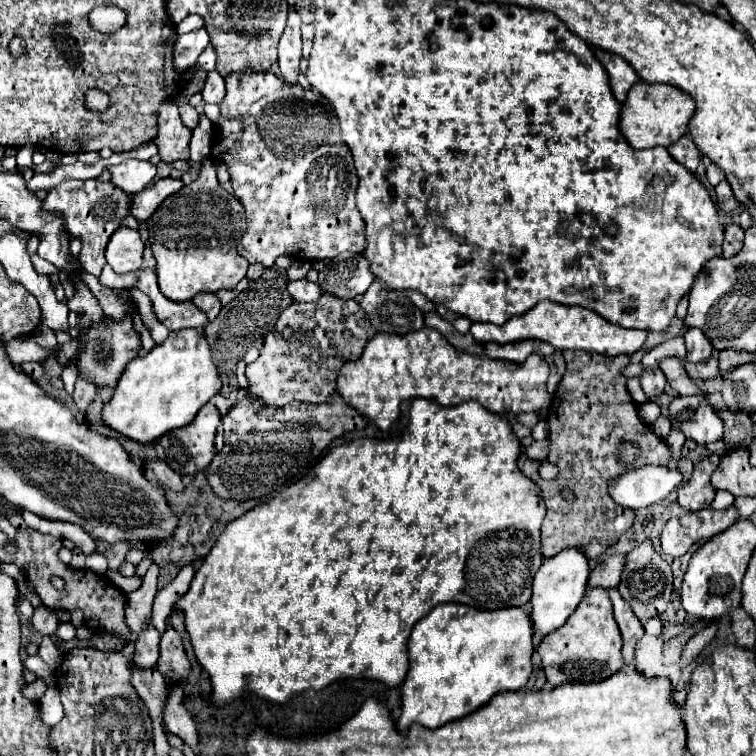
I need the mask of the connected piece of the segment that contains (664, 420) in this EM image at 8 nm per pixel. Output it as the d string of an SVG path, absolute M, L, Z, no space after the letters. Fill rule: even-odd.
M659 416L659 418L651 424L651 430L653 430L659 438L667 438L667 436L669 436L669 432L671 432L669 418L667 418L667 416Z

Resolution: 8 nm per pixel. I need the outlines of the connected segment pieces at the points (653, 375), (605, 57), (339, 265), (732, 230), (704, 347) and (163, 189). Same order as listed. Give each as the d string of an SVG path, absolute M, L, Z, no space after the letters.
M629 364L625 372L641 372L641 388L649 400L655 400L657 396L663 394L667 378L659 368L645 370L641 364Z
M597 48L597 60L601 60L601 64L609 74L615 98L619 102L625 102L627 90L635 82L639 82L639 76L633 72L633 68L629 68L629 64L625 64L625 60L621 60L621 56L613 56L611 52L601 52L601 48Z
M341 254L319 270L319 288L337 298L349 300L365 294L373 274L369 272L369 262L361 254Z
M727 224L725 226L725 242L723 242L723 256L735 256L741 250L743 244L743 228L739 224Z
M691 328L685 332L685 344L687 344L687 356L685 362L703 362L713 354L713 346L705 338L705 334L699 328Z
M171 176L157 180L149 188L145 188L145 190L141 190L133 196L131 214L139 222L145 222L169 194L175 194L181 188L183 188L183 180L177 180L177 178L171 178Z

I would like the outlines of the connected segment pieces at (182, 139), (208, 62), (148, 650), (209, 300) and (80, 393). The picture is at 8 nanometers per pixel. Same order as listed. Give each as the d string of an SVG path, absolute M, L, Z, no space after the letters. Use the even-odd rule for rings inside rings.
M161 104L159 108L159 134L155 144L163 162L189 160L189 140L193 130L187 128L173 104Z
M209 44L205 50L203 50L203 54L199 56L199 64L201 64L201 68L205 68L207 72L211 72L211 70L215 70L215 64L217 64L217 54L215 54L215 48Z
M149 622L143 632L139 632L135 640L135 654L133 660L139 668L151 668L157 666L159 660L159 630Z
M209 292L197 294L191 302L193 302L201 312L205 312L209 320L215 320L217 314L219 314L219 310L221 310L221 302L217 300L215 294L209 294Z
M77 378L75 392L73 392L73 402L75 402L75 406L81 414L87 412L87 406L95 400L95 396L97 396L97 388L93 384L85 382L83 378Z

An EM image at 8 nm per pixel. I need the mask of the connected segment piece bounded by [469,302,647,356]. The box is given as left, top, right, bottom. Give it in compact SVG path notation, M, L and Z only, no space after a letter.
M539 302L529 312L511 318L503 326L495 324L473 324L471 330L473 338L477 342L517 342L517 340L543 340L549 342L557 350L585 350L585 352L599 352L607 356L619 356L619 354L635 354L643 348L647 332L645 330L627 330L617 324L607 322L593 310L585 310L579 306L561 306L557 302Z

